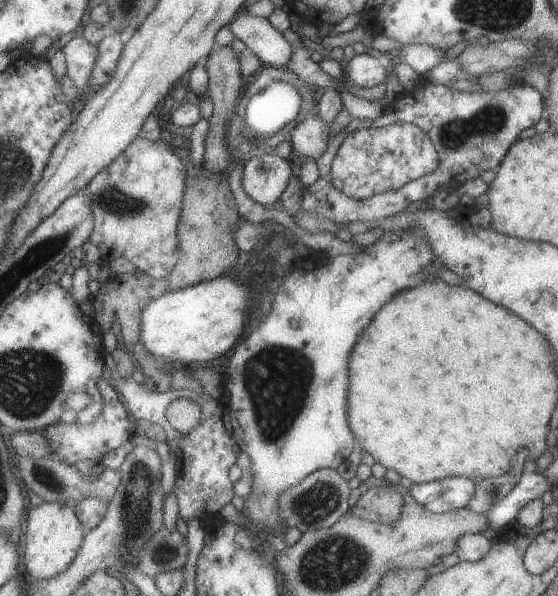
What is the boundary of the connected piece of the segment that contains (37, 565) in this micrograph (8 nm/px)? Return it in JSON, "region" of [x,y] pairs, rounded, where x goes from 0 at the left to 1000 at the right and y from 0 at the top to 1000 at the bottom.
{"region":[[[79,842],[66,852],[56,851],[43,888],[50,968],[73,973],[91,973],[124,956],[142,936],[156,899],[151,876],[136,854],[113,844]]]}

